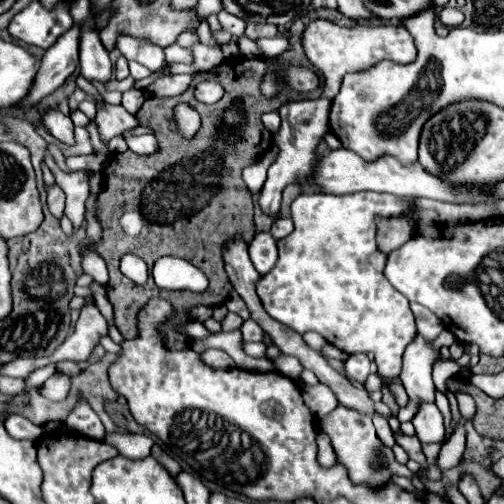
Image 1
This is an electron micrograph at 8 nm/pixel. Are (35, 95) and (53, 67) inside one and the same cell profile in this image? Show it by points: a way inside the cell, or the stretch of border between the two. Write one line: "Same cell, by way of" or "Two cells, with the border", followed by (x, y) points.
Same cell, by way of (45, 81)

